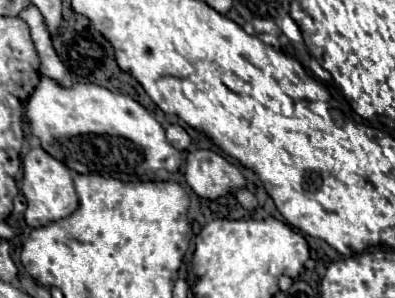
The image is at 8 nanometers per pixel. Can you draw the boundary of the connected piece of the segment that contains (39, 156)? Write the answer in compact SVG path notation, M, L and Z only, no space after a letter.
M41 146L31 148L23 158L23 186L21 186L21 192L27 200L25 222L31 228L39 228L39 226L45 226L53 220L65 218L77 208L77 194L75 194L71 170L63 162L49 156Z

